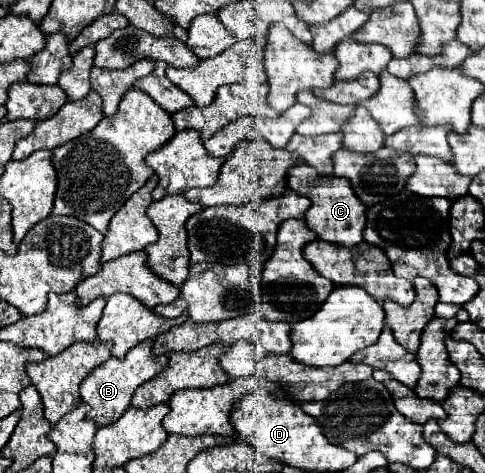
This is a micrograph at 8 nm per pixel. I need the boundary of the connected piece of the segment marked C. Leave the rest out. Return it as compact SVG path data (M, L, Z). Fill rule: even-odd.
M299 164L293 166L293 170L289 170L289 188L301 196L307 196L313 202L311 208L307 210L305 222L321 240L347 248L363 242L367 206L357 198L357 194L353 194L353 188L349 186L347 178L323 176L317 170L313 170L313 166Z

